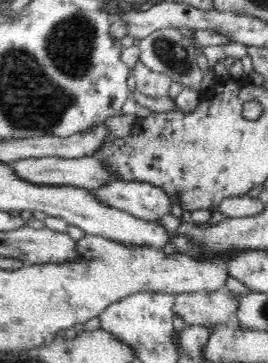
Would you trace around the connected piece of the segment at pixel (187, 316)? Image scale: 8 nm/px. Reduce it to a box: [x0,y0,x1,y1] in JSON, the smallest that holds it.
[173,288,238,327]

